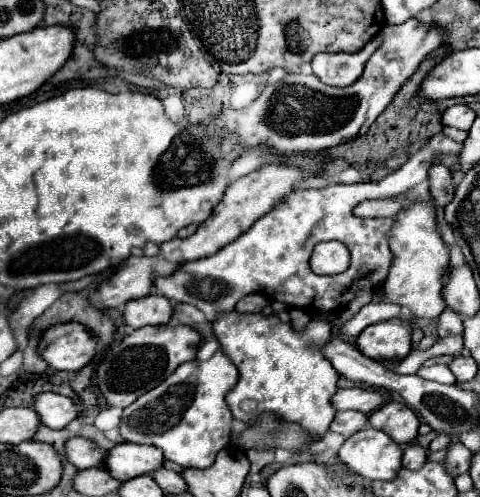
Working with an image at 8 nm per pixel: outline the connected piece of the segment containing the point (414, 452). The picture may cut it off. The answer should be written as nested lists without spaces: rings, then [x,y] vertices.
[[[409,444],[403,452],[403,466],[407,466],[409,470],[419,470],[423,462],[427,462],[427,448],[419,444]]]

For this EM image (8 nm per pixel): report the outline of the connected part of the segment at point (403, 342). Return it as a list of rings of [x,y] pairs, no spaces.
[[[391,318],[391,320],[371,324],[359,334],[357,348],[373,360],[399,362],[413,348],[411,346],[413,322],[415,322],[415,318],[411,318],[411,320]]]

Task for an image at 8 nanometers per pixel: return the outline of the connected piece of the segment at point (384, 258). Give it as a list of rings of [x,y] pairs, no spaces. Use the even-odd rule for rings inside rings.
[[[443,132],[435,134],[419,152],[415,152],[399,170],[391,172],[379,182],[363,184],[333,184],[319,190],[295,190],[283,198],[271,212],[261,216],[237,240],[223,246],[213,256],[185,262],[171,276],[157,276],[153,288],[157,294],[197,306],[207,320],[215,320],[219,312],[231,312],[235,304],[255,292],[263,292],[273,300],[315,312],[341,312],[355,298],[359,290],[379,288],[379,268],[391,264],[391,250],[387,244],[389,218],[357,218],[353,206],[369,198],[391,198],[405,194],[415,184],[427,178],[433,160],[439,156],[457,156],[463,144],[451,140]],[[323,240],[339,240],[351,252],[351,264],[345,272],[333,276],[317,276],[309,268],[313,246]]]

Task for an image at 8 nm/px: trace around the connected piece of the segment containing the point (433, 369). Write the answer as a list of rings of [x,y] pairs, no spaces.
[[[433,364],[433,366],[421,366],[417,370],[417,374],[425,380],[435,380],[435,382],[441,382],[441,384],[455,384],[455,376],[453,372],[449,370],[449,366],[445,364]]]

